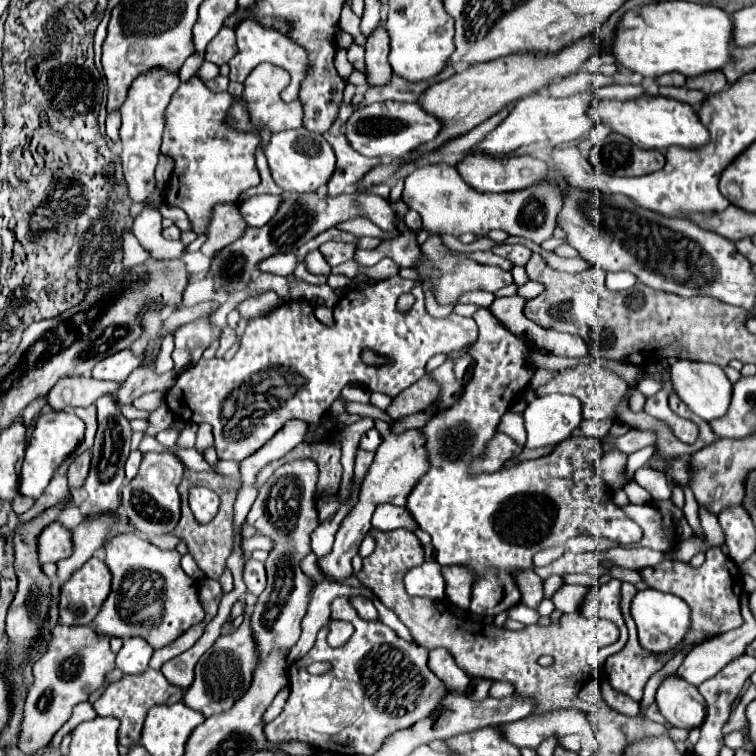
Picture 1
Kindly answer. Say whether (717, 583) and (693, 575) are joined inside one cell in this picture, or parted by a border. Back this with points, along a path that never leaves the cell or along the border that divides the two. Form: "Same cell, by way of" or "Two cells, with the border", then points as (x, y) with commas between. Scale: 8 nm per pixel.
Same cell, by way of (707, 573)

